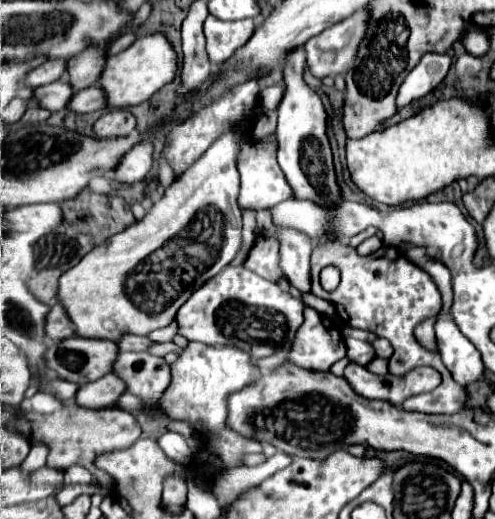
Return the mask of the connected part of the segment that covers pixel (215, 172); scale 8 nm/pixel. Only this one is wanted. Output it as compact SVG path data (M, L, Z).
M223 132L187 170L183 170L175 180L173 184L165 190L163 198L159 202L153 204L153 208L145 214L143 220L131 224L129 228L125 228L123 232L107 238L103 244L95 246L91 252L87 252L77 266L69 268L65 274L61 274L59 278L59 288L57 288L57 298L61 302L61 306L65 308L69 320L73 322L75 330L79 336L83 338L105 338L105 340L111 340L111 342L117 342L123 334L137 334L137 336L147 336L151 334L153 330L157 328L163 328L163 326L169 326L173 322L173 314L177 312L177 308L185 302L185 298L189 298L189 294L201 286L201 282L205 282L205 278L211 278L213 274L217 274L217 270L221 270L223 266L227 266L241 250L241 208L237 204L237 196L239 196L239 170L237 170L237 158L239 158L239 152L241 152L241 138L237 138L237 134L233 132Z

